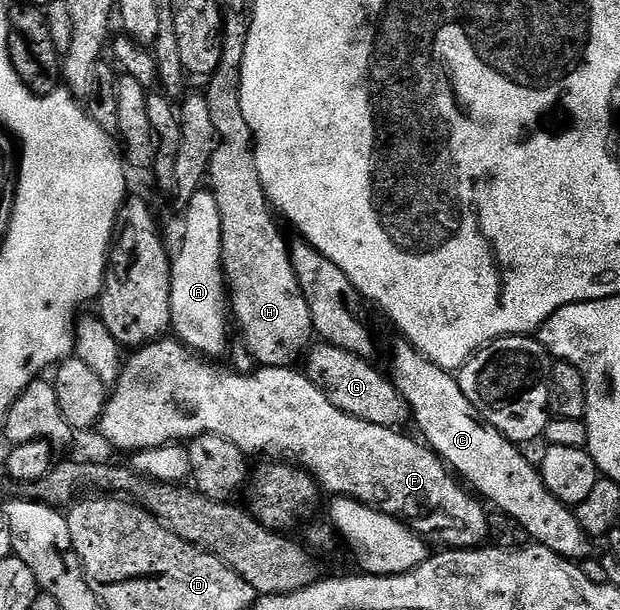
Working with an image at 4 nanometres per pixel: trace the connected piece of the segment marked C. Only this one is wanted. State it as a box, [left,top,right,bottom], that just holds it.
[388,339,587,558]

